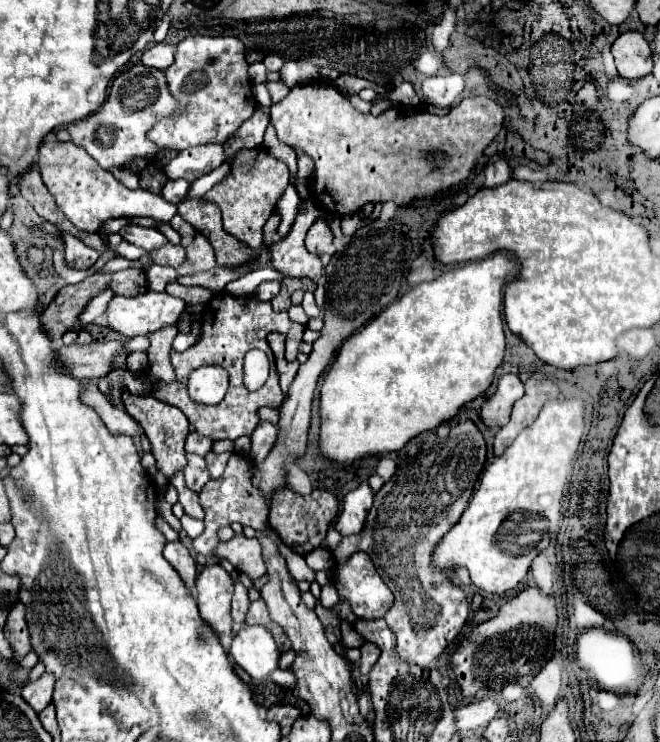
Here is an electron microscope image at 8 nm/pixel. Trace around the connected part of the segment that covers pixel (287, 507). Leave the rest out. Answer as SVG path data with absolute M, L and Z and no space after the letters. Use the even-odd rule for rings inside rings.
M288 486L274 490L272 498L270 498L270 516L268 516L268 524L270 528L280 536L280 540L292 548L294 552L306 556L308 552L312 552L314 548L318 548L322 544L322 540L326 538L328 528L332 526L336 514L338 514L338 498L324 488L314 488L312 494L302 496L294 490L290 490Z

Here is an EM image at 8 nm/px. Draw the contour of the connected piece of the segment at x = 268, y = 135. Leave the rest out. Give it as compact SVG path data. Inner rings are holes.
M272 123L268 125L268 130L264 134L264 148L278 160L286 162L288 170L290 170L290 182L296 186L298 184L298 156L294 150L290 150L290 146L282 144L272 126Z

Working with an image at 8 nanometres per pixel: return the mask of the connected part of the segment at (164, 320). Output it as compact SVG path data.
M146 290L140 296L134 298L126 298L126 296L114 296L108 302L108 310L106 310L106 318L108 318L108 326L116 332L120 332L122 336L144 336L150 332L156 332L164 326L172 326L176 324L176 320L180 318L180 314L184 312L186 302L180 298L174 298L166 292L154 292L154 290Z

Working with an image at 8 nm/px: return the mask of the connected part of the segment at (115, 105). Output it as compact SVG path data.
M136 64L124 72L120 72L112 84L106 102L100 110L90 114L90 118L68 124L70 140L84 148L104 170L122 168L136 160L154 160L160 148L148 140L148 130L154 128L164 116L172 116L178 108L178 100L168 90L168 82L164 70L150 68L144 64Z

